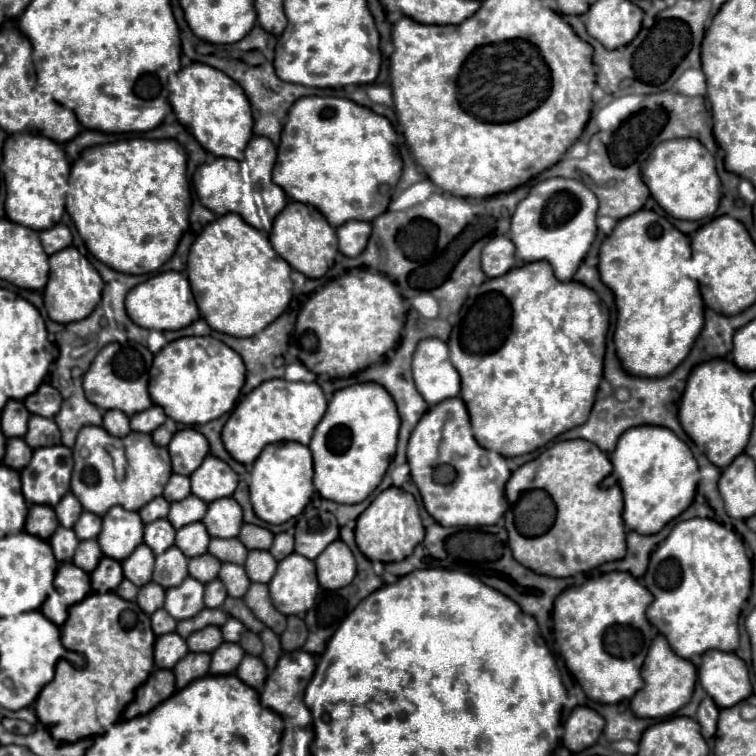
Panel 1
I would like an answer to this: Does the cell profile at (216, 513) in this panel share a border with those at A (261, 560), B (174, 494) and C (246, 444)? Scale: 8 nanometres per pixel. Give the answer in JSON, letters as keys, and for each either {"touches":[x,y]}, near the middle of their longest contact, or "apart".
{"A":"apart","B":"apart","C":"apart"}

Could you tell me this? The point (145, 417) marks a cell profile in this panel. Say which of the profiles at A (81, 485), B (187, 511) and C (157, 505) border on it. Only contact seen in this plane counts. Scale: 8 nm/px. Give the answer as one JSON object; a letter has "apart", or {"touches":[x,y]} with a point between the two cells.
{"A":{"touches":[141,432]},"B":"apart","C":"apart"}

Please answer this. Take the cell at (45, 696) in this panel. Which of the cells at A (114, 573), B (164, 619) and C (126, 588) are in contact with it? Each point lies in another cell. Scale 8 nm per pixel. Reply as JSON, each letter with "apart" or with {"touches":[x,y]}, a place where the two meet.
{"A":{"touches":[102,592]},"B":{"touches":[151,626]},"C":{"touches":[123,598]}}

